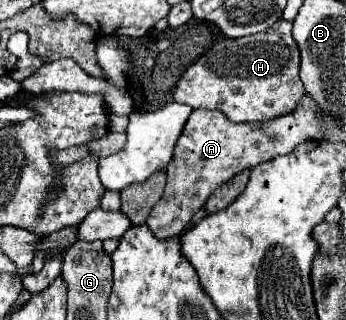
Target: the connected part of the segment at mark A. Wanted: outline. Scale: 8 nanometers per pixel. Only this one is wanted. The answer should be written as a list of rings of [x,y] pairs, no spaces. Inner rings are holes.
[[[304,94],[300,106],[286,116],[264,122],[230,122],[218,110],[194,110],[176,142],[174,158],[166,170],[168,180],[162,198],[152,208],[146,226],[158,240],[180,236],[190,224],[192,216],[204,206],[208,196],[224,182],[246,168],[254,168],[280,154],[290,154],[298,144],[308,140],[322,140],[320,118],[316,118],[314,100]]]

